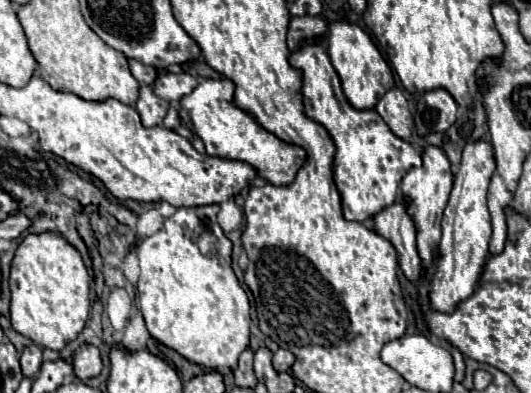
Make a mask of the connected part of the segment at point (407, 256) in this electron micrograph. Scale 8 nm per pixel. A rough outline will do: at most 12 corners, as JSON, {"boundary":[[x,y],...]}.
{"boundary":[[406,203],[374,215],[374,231],[398,251],[402,273],[422,275],[416,229]]}

